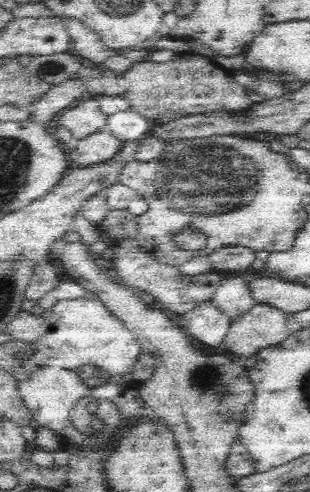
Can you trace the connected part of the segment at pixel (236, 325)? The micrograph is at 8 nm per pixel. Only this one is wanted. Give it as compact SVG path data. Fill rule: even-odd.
M256 303L247 313L231 321L227 336L217 351L232 357L255 356L261 349L278 345L288 337L290 331L285 323L284 312Z

